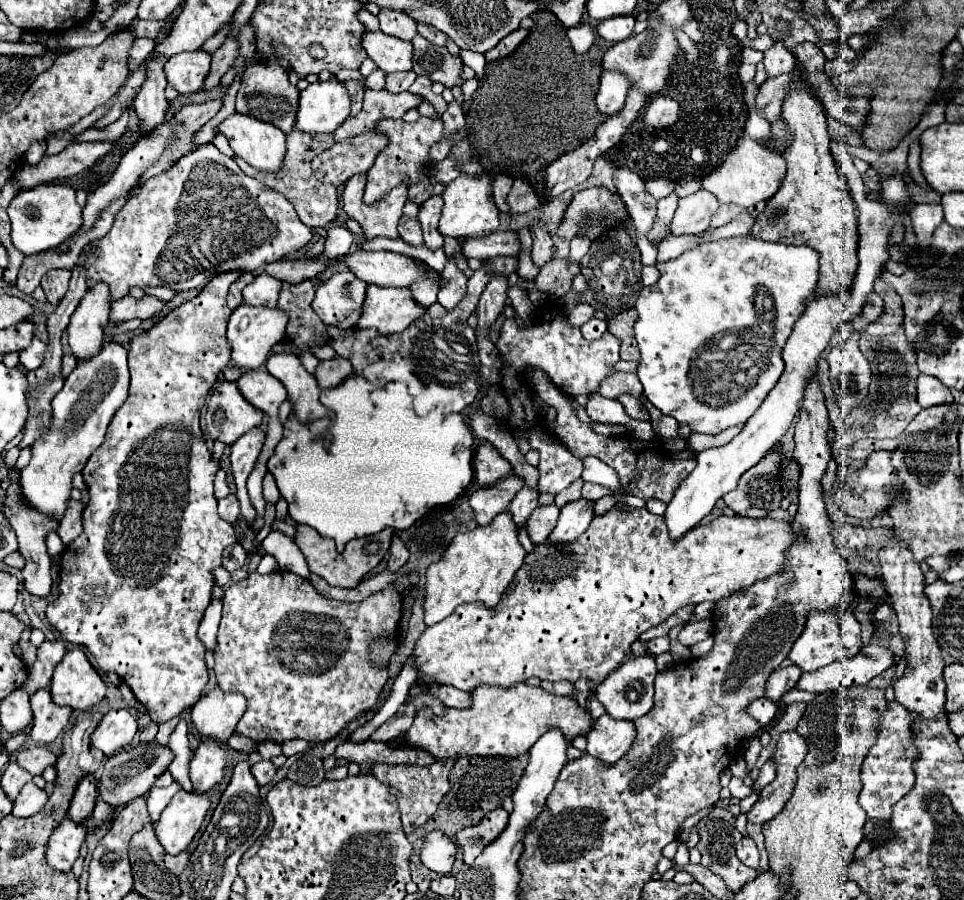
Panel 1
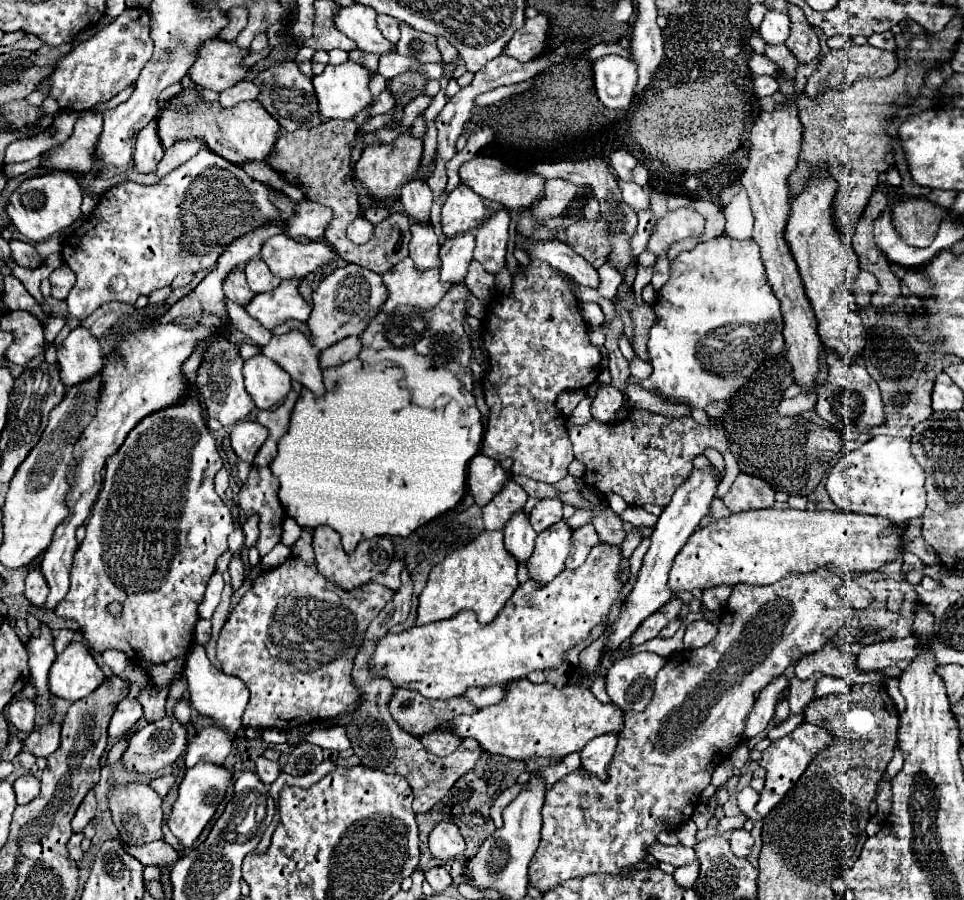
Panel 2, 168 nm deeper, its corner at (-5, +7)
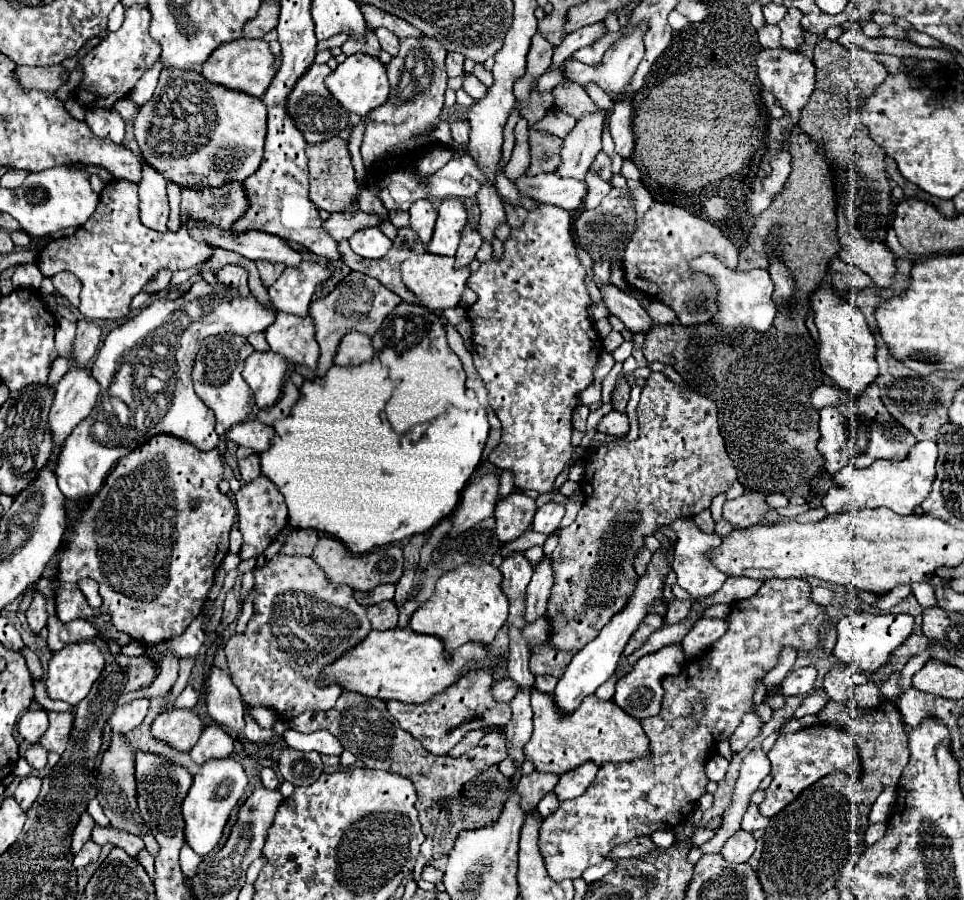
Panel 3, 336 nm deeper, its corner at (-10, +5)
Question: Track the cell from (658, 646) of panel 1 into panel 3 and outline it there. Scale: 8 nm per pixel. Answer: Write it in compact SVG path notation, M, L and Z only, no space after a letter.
M673 599L667 603L667 615L665 615L665 623L673 625L681 619L687 617L687 613L691 611L691 599Z

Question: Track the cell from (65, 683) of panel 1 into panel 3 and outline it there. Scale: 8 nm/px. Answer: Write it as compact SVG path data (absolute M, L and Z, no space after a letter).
M85 641L85 643L65 645L61 651L51 655L51 661L47 667L47 679L45 679L47 695L51 699L67 701L69 705L77 705L81 699L87 697L89 689L93 687L93 683L101 675L101 671L103 671L103 655L95 643Z

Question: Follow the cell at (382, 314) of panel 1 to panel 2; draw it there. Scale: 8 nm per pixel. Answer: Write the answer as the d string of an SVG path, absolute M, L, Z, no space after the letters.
M410 257L386 271L382 281L388 289L388 299L384 305L380 305L382 313L394 311L398 305L432 309L450 289L450 285L440 283L438 271L418 271Z

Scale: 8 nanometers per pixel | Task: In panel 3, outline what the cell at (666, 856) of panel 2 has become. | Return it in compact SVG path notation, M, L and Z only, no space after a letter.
M637 837L633 841L629 841L627 845L617 845L609 857L605 859L625 859L625 857L641 857L641 855L647 855L655 849L653 841L649 841L649 837Z

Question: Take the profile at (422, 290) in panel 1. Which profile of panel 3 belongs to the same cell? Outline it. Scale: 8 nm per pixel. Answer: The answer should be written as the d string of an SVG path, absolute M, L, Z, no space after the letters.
M415 201L409 209L411 215L411 229L421 237L423 243L427 243L433 235L433 227L435 227L435 219L437 219L437 211L433 207L431 201Z

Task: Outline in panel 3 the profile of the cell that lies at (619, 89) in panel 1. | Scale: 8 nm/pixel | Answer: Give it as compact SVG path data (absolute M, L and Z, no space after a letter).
M641 23L639 27L635 27L635 31L631 31L629 35L623 35L621 39L617 39L605 51L605 57L603 57L603 61L597 67L583 65L581 61L577 61L573 57L565 59L565 77L571 79L573 83L579 83L579 85L587 85L591 81L595 81L595 83L599 83L603 87L605 93L615 91L619 95L629 85L629 81L631 81L631 77L633 77L639 61L643 59L643 51L645 51L645 47L643 47L643 35L645 35L645 31L647 31L647 23Z

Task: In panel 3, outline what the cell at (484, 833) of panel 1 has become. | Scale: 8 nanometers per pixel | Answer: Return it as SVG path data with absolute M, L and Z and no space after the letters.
M533 771L529 775L523 775L519 781L519 795L521 795L521 805L525 811L529 811L531 807L535 807L549 791L553 791L553 787L557 785L559 777L553 773L541 773L541 771Z

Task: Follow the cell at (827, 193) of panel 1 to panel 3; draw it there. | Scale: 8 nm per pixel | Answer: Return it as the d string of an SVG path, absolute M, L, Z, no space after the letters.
M819 287L811 297L811 309L815 313L815 325L819 329L819 363L821 371L833 381L835 387L849 391L851 395L861 395L871 383L875 383L879 367L875 361L875 339L863 313L839 297L831 287Z

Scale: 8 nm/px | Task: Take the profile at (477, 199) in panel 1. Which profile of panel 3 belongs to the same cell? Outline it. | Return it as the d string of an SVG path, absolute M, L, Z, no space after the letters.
M443 199L439 205L439 217L435 223L433 237L427 245L427 253L433 255L455 255L461 229L467 223L467 209L459 199Z

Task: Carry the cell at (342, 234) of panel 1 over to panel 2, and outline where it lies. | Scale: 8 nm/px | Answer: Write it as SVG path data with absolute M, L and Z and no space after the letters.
M358 217L348 225L348 239L356 245L362 245L370 239L372 229L374 229L374 225L370 221L366 221L364 217Z

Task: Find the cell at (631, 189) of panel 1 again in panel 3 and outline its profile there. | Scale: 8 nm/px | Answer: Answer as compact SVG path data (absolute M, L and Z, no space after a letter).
M615 103L615 111L611 115L611 135L615 141L615 151L629 159L633 151L633 105Z

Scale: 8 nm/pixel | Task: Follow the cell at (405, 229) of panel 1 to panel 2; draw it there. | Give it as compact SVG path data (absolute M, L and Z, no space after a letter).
M410 181L400 191L400 201L404 205L404 213L414 223L430 223L430 207L432 193L426 183Z

